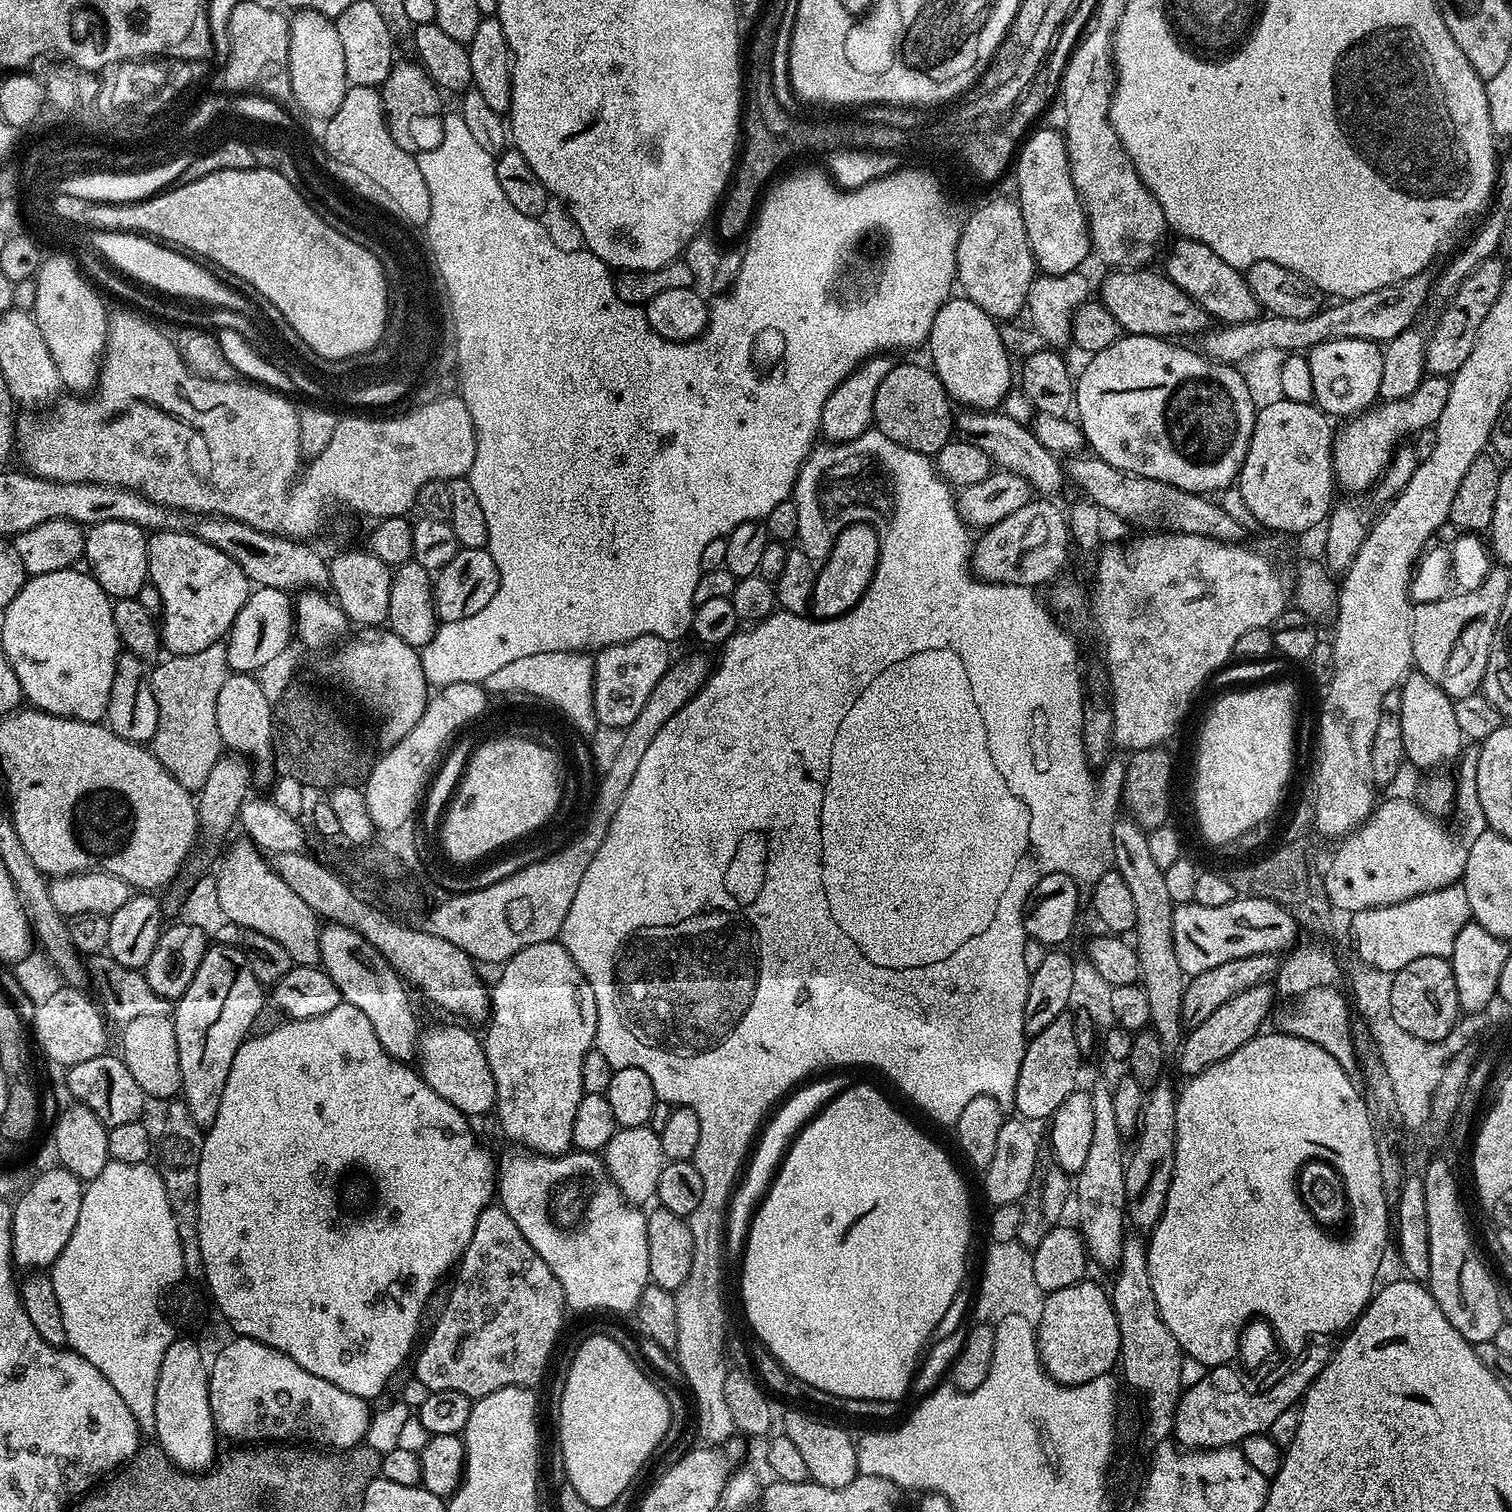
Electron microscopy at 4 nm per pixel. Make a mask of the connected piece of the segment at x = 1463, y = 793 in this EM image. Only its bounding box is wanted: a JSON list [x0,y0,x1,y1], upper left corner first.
[1324,743,1488,914]

